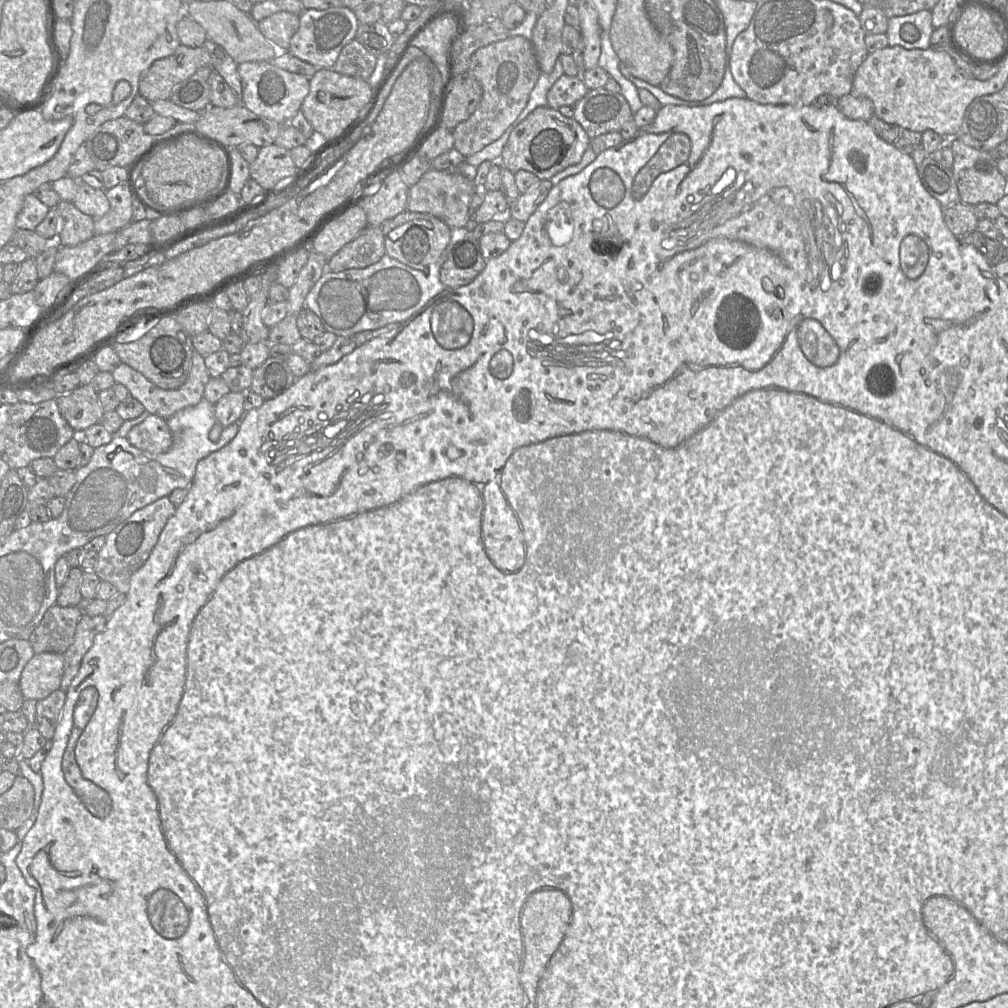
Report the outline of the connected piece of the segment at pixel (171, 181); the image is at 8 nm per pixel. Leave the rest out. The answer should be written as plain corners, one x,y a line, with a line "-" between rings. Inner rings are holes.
192,135
159,147
142,166
148,195
163,209
191,203
216,193
226,182
228,161
224,153

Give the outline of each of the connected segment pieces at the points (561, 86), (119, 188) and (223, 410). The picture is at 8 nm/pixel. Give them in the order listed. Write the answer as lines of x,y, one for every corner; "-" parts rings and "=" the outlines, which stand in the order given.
563,74
547,93
547,107
574,106
589,91
582,78
=
125,182
106,190
110,210
100,218
94,218
94,234
116,233
132,222
132,196
=
230,391
214,405
216,423
209,432
211,441
217,442
223,429
235,423
245,413
243,408
244,393

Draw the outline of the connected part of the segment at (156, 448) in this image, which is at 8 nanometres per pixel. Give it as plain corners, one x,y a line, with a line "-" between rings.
153,414
131,428
126,439
132,446
153,454
167,452
172,446
172,433
167,421

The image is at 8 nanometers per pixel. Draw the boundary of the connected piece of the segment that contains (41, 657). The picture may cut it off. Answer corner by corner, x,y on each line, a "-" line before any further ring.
52,652
34,654
20,676
20,690
24,699
46,698
60,688
63,673
63,654

